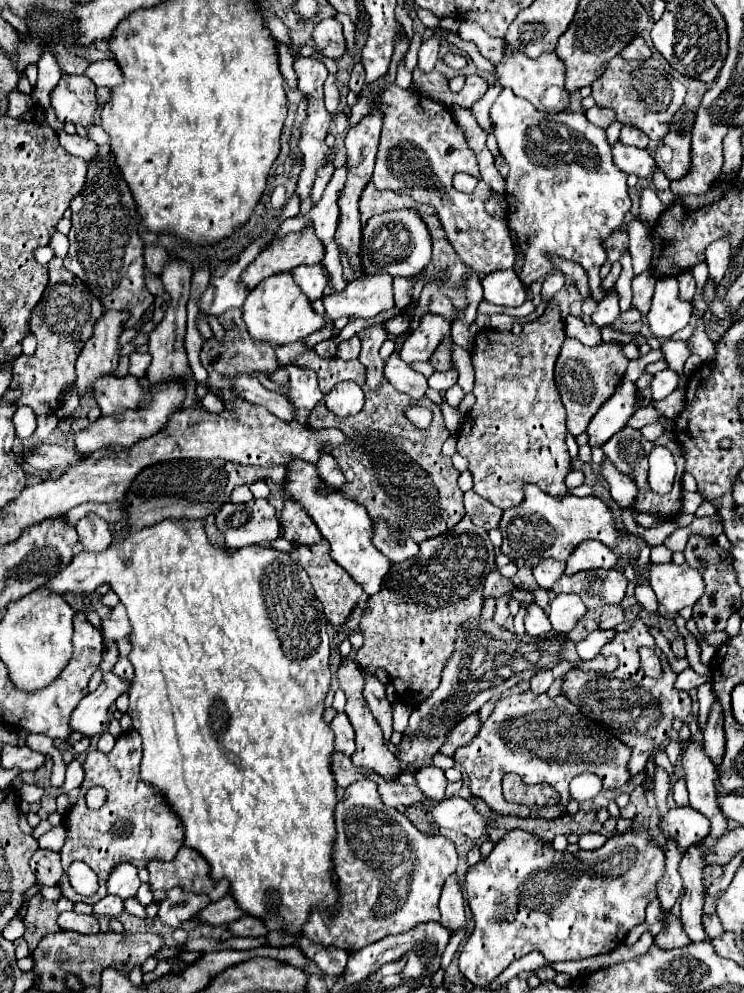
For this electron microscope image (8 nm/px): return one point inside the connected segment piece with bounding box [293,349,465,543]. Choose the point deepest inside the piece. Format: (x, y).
(387, 460)

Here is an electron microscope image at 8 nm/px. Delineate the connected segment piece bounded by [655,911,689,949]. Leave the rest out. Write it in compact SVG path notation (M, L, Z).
M665 911L667 917L667 927L655 937L655 943L663 949L675 949L675 947L685 947L689 943L689 937L685 937L685 931L681 927L681 921L677 915Z

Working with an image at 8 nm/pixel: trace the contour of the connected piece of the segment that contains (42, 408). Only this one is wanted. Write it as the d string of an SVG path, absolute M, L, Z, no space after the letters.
M53 257L49 261L49 285L41 303L33 309L31 331L37 337L37 351L33 355L19 355L7 361L13 367L11 385L21 389L17 405L31 407L37 415L55 413L63 391L75 381L75 359L93 333L93 325L101 317L101 301L63 267L63 259Z

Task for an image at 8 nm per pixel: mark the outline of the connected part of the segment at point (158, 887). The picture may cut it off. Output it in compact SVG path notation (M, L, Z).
M181 847L177 857L169 863L151 861L147 869L151 875L149 883L153 887L157 903L163 901L165 893L175 885L183 887L185 891L207 893L211 901L219 901L229 891L229 881L213 881L213 877L209 875L209 863L205 863L205 857L191 847Z

